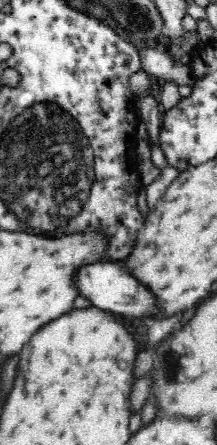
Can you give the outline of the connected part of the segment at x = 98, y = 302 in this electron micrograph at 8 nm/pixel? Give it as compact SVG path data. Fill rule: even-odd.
M103 262L103 264L92 264L79 268L79 272L74 274L74 287L79 295L87 298L92 306L117 312L117 314L129 314L129 316L155 316L155 298L153 294L139 284L137 280L129 278L127 272L123 272L123 262Z

